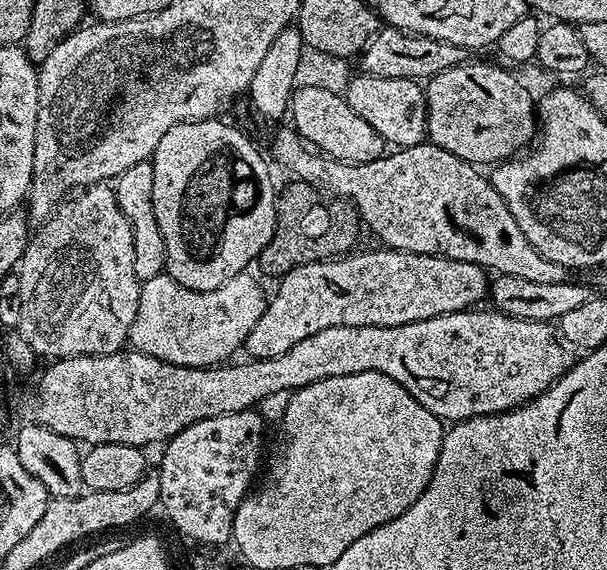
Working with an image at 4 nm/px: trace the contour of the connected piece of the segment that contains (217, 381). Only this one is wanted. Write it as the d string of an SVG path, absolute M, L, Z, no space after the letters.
M481 309L460 310L402 326L323 328L323 332L315 332L315 336L307 336L307 340L299 340L295 348L287 348L287 352L279 356L234 361L208 368L176 366L132 348L99 356L59 358L46 365L49 367L42 372L37 387L22 400L21 414L30 423L51 428L51 432L59 432L78 444L98 446L118 442L149 448L152 442L168 442L183 432L183 428L199 420L252 410L259 406L259 402L265 402L284 390L302 390L324 378L351 376L355 372L383 372L383 376L391 376L391 380L395 380L395 384L403 384L403 388L407 388L407 392L411 392L411 396L415 396L427 412L449 424L477 416L502 414L529 402L558 382L571 365L571 350L550 323L519 320L510 314L502 314L500 310Z

